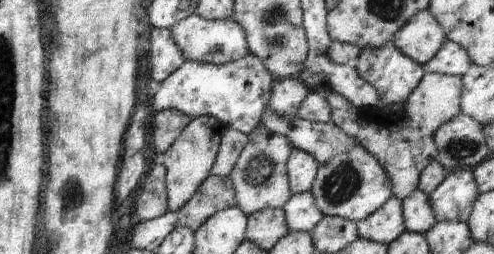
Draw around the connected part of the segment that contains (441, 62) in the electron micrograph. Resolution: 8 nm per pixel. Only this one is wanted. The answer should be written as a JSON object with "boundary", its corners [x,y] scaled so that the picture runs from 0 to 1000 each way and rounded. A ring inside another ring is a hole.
{"boundary":[[[903,154],[887,209],[862,256],[856,256],[856,268],[870,287],[933,303],[949,276],[953,256],[955,240],[943,197],[923,165]]]}

